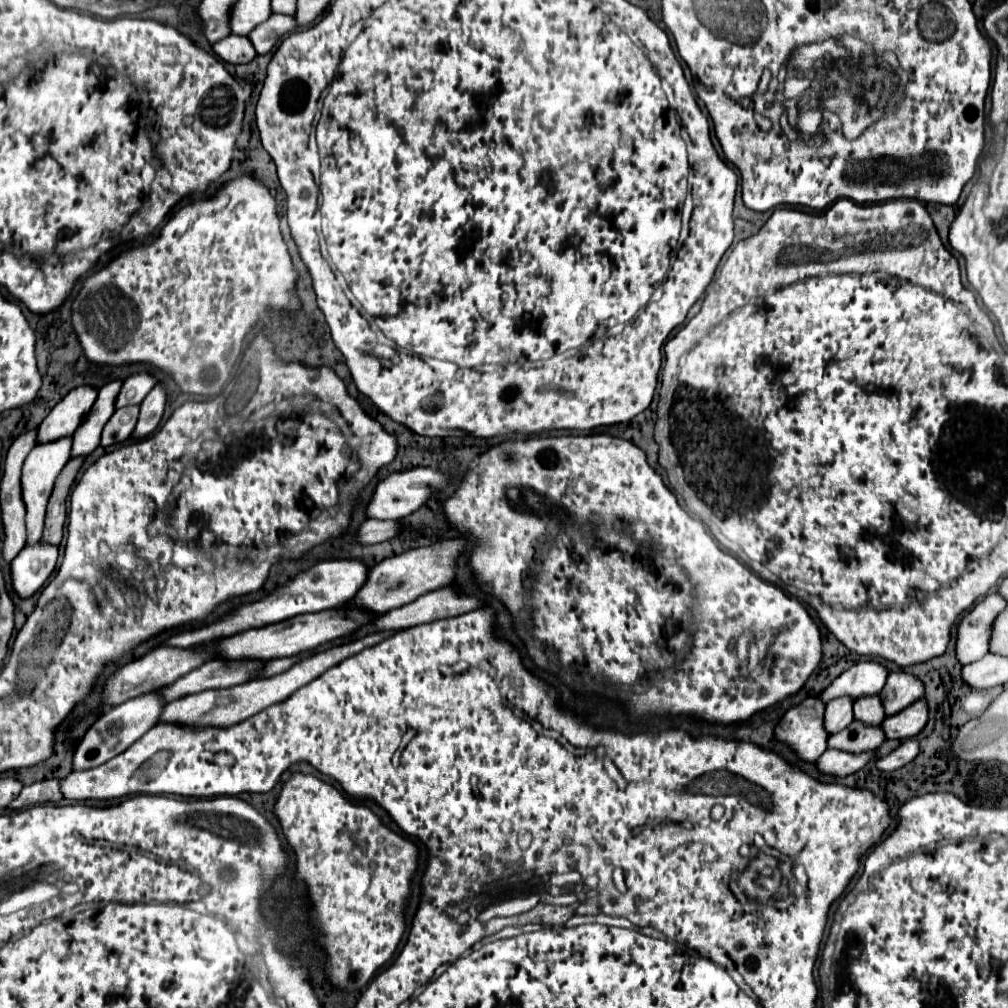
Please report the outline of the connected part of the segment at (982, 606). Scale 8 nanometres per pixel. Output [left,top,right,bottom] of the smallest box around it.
[955,594,1005,666]

